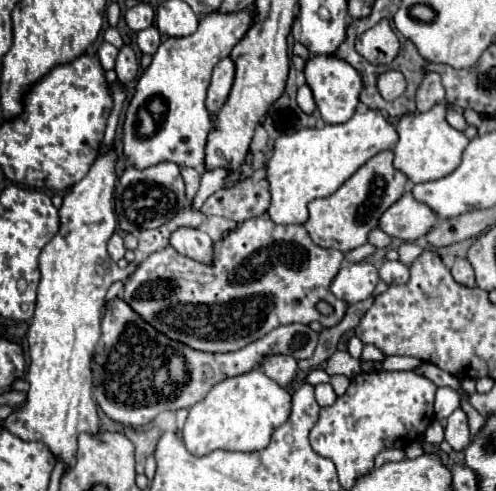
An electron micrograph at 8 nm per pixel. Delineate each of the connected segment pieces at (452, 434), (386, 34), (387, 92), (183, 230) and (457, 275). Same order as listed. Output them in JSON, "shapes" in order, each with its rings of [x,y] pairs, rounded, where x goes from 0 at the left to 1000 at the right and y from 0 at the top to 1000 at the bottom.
{"shapes":[[[[919,833],[903,849],[899,866],[899,898],[915,910],[915,919],[931,919],[948,902],[948,874],[944,874],[944,849],[931,833]]],[[[778,39],[722,75],[722,108],[754,132],[782,132],[798,116],[802,75]]],[[[794,141],[774,145],[774,149],[758,153],[758,173],[762,173],[766,193],[778,206],[794,206],[806,193],[806,149]]],[[[363,462],[343,479],[343,499],[395,532],[423,536],[427,532],[427,499],[431,491],[403,466],[387,462]]],[[[919,527],[919,536],[911,540],[911,564],[919,576],[927,576],[935,585],[960,585],[956,548],[940,527]]]]}

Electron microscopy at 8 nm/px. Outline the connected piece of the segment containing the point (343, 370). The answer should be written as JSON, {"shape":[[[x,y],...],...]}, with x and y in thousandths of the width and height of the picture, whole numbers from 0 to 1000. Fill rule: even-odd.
{"shape":[[[677,715],[665,731],[661,731],[661,747],[657,760],[661,764],[698,764],[698,768],[714,768],[722,764],[726,752],[726,735],[706,727],[706,719],[698,715]]]}

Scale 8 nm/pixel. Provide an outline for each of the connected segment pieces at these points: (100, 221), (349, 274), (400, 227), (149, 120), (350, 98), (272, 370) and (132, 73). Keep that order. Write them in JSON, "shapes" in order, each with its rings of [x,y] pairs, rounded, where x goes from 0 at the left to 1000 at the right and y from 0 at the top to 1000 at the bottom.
{"shapes":[[[[222,308],[218,316],[198,316],[190,336],[181,340],[177,356],[153,373],[137,397],[129,401],[129,413],[121,422],[121,450],[125,462],[109,479],[109,487],[85,507],[81,515],[81,576],[77,576],[77,617],[73,637],[56,662],[56,719],[60,719],[60,743],[52,756],[52,776],[60,780],[60,792],[52,800],[52,821],[44,837],[28,837],[16,853],[4,857],[4,866],[44,898],[81,898],[89,902],[101,923],[129,943],[129,955],[145,951],[145,939],[153,939],[153,894],[161,882],[194,886],[202,882],[202,849],[194,817],[185,813],[185,723],[194,711],[194,699],[202,690],[202,646],[206,625],[214,617],[214,593],[230,572],[254,572],[272,552],[276,540],[260,536],[250,548],[238,548],[234,532],[214,511],[214,491],[226,483],[234,466],[234,438],[230,438],[230,377],[234,377],[234,352],[230,352],[230,328],[234,312]]],[[[726,532],[710,540],[694,540],[677,568],[669,572],[669,597],[698,613],[698,617],[722,617],[742,609],[754,597],[754,585],[762,576],[762,552],[750,536]]],[[[819,389],[790,422],[782,422],[766,442],[766,466],[786,483],[802,483],[810,491],[839,491],[871,466],[879,454],[879,438],[855,413],[835,409],[831,393]]],[[[508,14],[484,26],[431,22],[415,31],[411,43],[403,39],[403,51],[387,71],[343,75],[319,96],[302,136],[274,169],[274,198],[266,198],[250,242],[246,308],[266,340],[294,344],[327,328],[391,344],[411,336],[411,299],[419,271],[427,267],[427,234],[411,214],[423,153],[431,132],[460,116],[468,96],[504,59],[508,31]]],[[[637,112],[617,124],[613,153],[617,153],[617,169],[633,189],[633,202],[653,251],[694,251],[714,234],[714,222],[722,214],[722,198],[730,185],[730,157],[710,132],[665,112]]],[[[552,723],[552,727],[532,731],[528,752],[532,752],[532,760],[536,760],[548,776],[556,776],[565,788],[585,788],[589,776],[593,776],[593,768],[597,768],[601,739],[597,739],[593,727]]],[[[250,92],[238,108],[238,120],[234,120],[234,153],[246,169],[258,169],[266,165],[274,153],[278,153],[278,124],[274,124],[274,112],[270,104]]]]}

